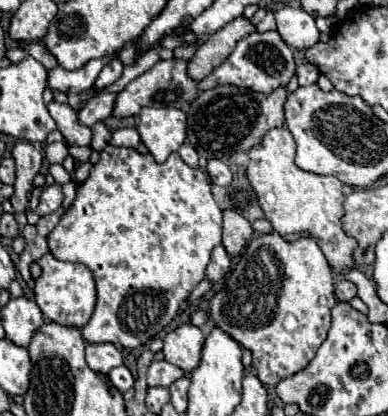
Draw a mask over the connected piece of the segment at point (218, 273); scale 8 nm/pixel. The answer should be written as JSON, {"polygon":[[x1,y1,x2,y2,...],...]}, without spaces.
{"polygon":[[217,245,213,249,213,255,211,255,211,261,207,265,207,271,205,271,205,277,211,281,211,283,217,283,219,279,223,279,231,269,231,257,229,253,225,251,223,245]]}

